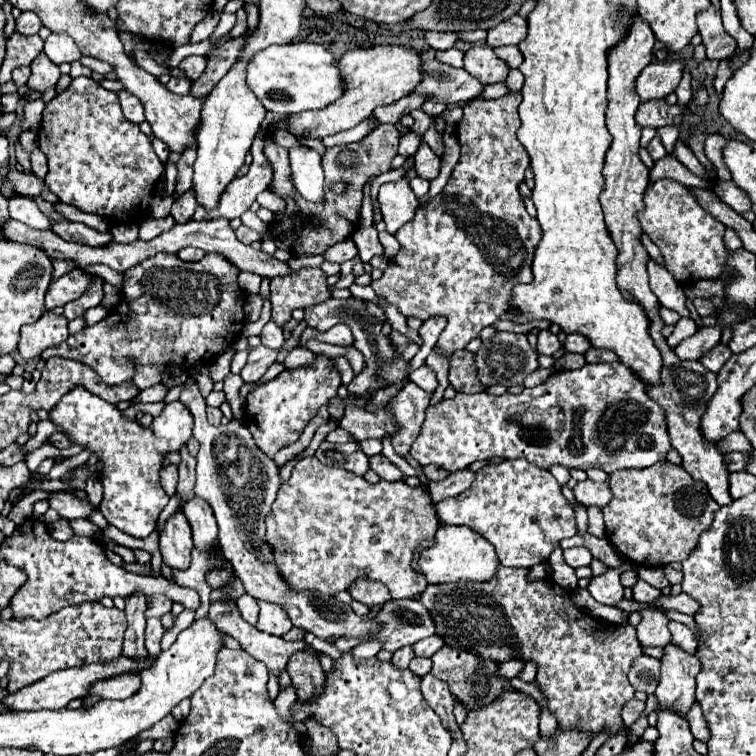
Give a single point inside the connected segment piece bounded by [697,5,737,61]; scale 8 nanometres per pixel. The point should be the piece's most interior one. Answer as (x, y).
(716, 41)

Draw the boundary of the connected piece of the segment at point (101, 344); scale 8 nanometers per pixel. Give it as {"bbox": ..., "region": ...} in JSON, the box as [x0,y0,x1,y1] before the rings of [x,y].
{"bbox":[41,253,245,385],"region":[[[169,253],[153,255],[145,263],[139,263],[137,267],[125,271],[123,301],[109,313],[107,319],[103,319],[97,325],[89,325],[75,335],[69,335],[57,347],[45,349],[45,353],[41,353],[41,359],[47,361],[51,357],[65,357],[83,361],[89,367],[93,367],[109,385],[131,381],[135,373],[133,361],[141,365],[161,363],[171,369],[179,367],[191,371],[197,361],[211,361],[219,349],[231,347],[235,339],[241,335],[245,323],[245,293],[237,285],[237,275],[239,269],[217,253],[207,253],[197,263],[185,263],[177,255]]]}

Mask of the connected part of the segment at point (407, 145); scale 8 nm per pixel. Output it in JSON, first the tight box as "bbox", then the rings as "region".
{"bbox":[399,131,421,157],"region":[[[409,131],[401,137],[401,145],[399,145],[399,155],[403,157],[413,157],[415,151],[419,149],[421,145],[421,137],[415,133],[415,131]]]}

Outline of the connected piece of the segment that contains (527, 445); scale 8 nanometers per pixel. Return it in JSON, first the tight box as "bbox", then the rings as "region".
{"bbox":[410,363,671,473],"region":[[[587,363],[585,367],[577,369],[577,371],[553,371],[551,377],[533,387],[533,389],[525,389],[523,393],[519,395],[511,395],[511,393],[505,393],[505,395],[491,395],[491,393],[475,393],[475,395],[465,395],[465,393],[457,393],[455,399],[445,399],[441,401],[441,405],[435,405],[435,407],[429,407],[427,409],[427,415],[425,415],[425,421],[421,425],[421,431],[413,443],[410,455],[420,465],[429,465],[429,463],[435,463],[439,467],[443,467],[447,473],[455,473],[455,471],[461,471],[465,467],[469,467],[473,461],[479,461],[479,459],[491,459],[491,457],[501,457],[501,459],[527,459],[529,463],[537,465],[537,467],[545,467],[549,469],[551,465],[563,465],[567,469],[571,467],[577,467],[577,469],[591,469],[591,467],[599,467],[603,469],[605,473],[613,473],[613,471],[619,471],[619,469],[645,469],[645,467],[651,467],[655,465],[657,461],[663,461],[667,451],[671,449],[671,443],[669,443],[669,433],[665,429],[665,413],[661,411],[661,407],[657,403],[653,403],[653,399],[647,397],[645,393],[645,385],[637,379],[637,375],[633,375],[623,363]]]}

